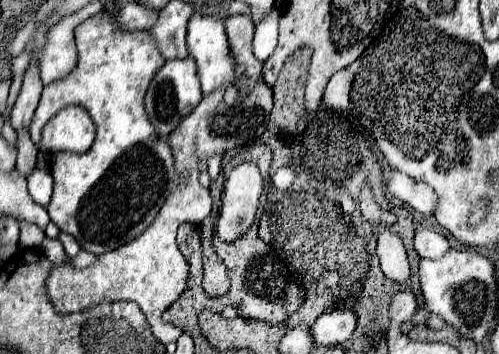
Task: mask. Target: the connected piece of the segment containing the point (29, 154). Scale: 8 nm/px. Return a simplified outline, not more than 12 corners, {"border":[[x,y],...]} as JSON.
{"border":[[26,130],[18,132],[16,172],[28,178],[34,172],[38,148]]}

